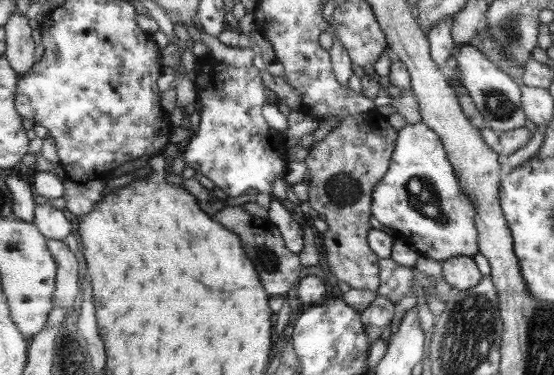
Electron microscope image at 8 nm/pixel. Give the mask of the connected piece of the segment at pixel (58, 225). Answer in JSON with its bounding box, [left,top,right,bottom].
[35,202,75,240]

